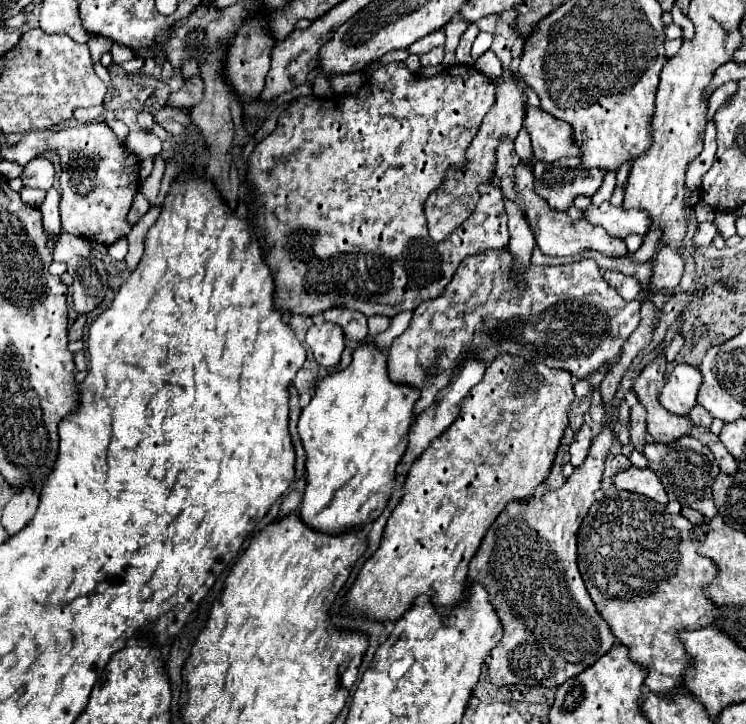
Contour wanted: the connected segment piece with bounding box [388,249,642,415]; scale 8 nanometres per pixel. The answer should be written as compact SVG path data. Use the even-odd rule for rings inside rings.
M508 249L484 251L480 255L466 257L456 269L452 281L446 285L444 293L432 301L420 303L414 309L408 329L394 339L388 353L390 379L394 383L408 383L420 389L422 395L416 403L416 415L434 403L436 393L448 385L452 369L456 369L468 355L476 355L486 363L492 363L492 359L502 353L520 355L532 363L546 363L548 367L566 369L578 379L584 379L588 373L600 369L604 361L616 363L620 359L622 345L640 323L640 299L626 303L612 287L606 287L602 271L592 259L582 259L560 267L542 267L530 263L520 273L524 279L520 285L514 281L512 263L514 257Z

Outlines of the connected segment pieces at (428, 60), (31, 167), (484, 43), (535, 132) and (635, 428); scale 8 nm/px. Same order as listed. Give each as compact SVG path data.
M436 47L436 49L420 55L420 63L422 63L422 67L438 65L438 63L442 63L442 57L444 57L444 49L442 47Z
M44 157L32 159L24 167L22 181L24 181L24 187L36 187L36 189L48 191L52 187L52 181L54 181L54 167L52 167L52 163L48 159L44 159Z
M480 31L480 35L476 37L476 41L474 41L474 45L472 45L472 63L474 63L484 51L488 51L490 45L492 45L492 33Z
M528 105L524 127L532 137L532 151L538 161L550 163L560 157L572 157L580 153L572 139L572 127L542 109Z
M640 403L630 409L630 441L636 447L636 451L642 453L646 445L646 417L644 407Z

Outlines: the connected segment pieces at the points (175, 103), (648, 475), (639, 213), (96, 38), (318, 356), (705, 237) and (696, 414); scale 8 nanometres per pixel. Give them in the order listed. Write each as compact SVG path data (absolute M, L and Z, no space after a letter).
M190 77L188 81L184 81L182 89L170 95L168 105L170 107L194 107L203 99L203 92L204 83L200 81L200 77Z
M628 467L620 473L616 473L614 487L624 489L624 491L632 491L632 493L640 493L644 497L650 497L650 499L662 503L662 505L668 503L668 495L666 495L664 487L660 485L660 479L648 467L646 469Z
M604 201L600 207L588 207L586 219L594 225L604 227L614 237L628 237L632 233L646 235L650 229L650 215L644 209L624 209L614 207L608 201Z
M92 35L90 41L88 41L88 47L90 47L90 53L92 53L92 59L100 59L102 53L110 51L112 47L112 41L108 37L100 37L100 35Z
M318 323L312 325L306 333L306 343L314 353L314 359L322 365L322 367L334 367L340 363L340 355L346 347L344 341L344 333L340 329L340 325L334 323Z
M700 223L700 225L698 225L698 231L696 231L696 235L694 235L694 245L702 247L702 245L712 243L712 239L714 239L716 233L718 233L718 229L716 229L714 223Z
M694 405L690 411L688 411L688 415L686 415L694 425L704 425L704 427L708 427L710 423L712 423L712 415L708 415L708 411L704 409L704 407L700 407L700 405Z

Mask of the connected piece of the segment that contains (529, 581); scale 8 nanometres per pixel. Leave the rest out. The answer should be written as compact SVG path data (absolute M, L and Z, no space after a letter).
M604 425L604 429L594 437L590 453L586 461L574 469L564 487L556 491L548 491L542 497L530 497L520 503L514 501L504 509L498 521L488 529L476 557L470 561L468 581L478 581L486 587L492 605L504 625L504 637L500 645L490 651L490 681L494 685L536 685L536 687L558 687L570 677L576 677L584 669L596 663L598 657L606 655L614 645L612 631L608 623L596 613L588 591L584 589L584 581L576 563L576 535L578 527L596 501L596 491L600 491L604 459L612 445L612 429Z

